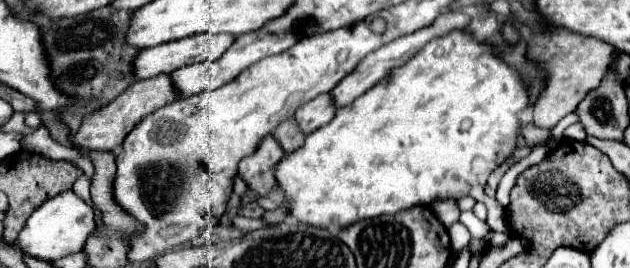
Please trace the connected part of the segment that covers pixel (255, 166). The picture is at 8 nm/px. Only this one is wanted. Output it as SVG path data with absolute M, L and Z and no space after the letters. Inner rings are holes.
M268 134L268 136L262 138L262 142L254 150L254 154L246 156L240 162L238 172L256 194L270 196L272 190L274 190L272 166L276 162L280 162L280 158L284 158L284 154L286 152L280 146L280 142L276 142L276 138L272 134Z

